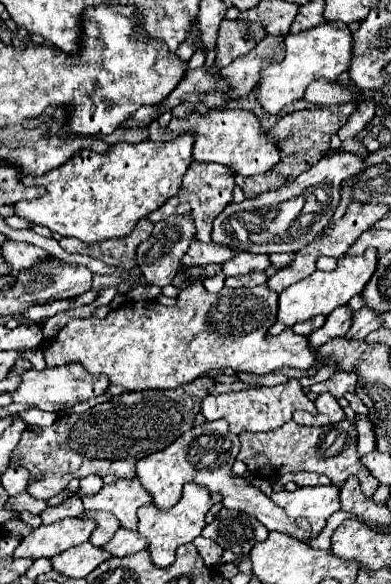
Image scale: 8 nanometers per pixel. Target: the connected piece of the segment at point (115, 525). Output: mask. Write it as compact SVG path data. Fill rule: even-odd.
M85 512L81 514L81 518L93 518L97 522L95 532L91 534L91 544L95 546L105 546L113 538L113 534L121 528L119 520L109 512Z

